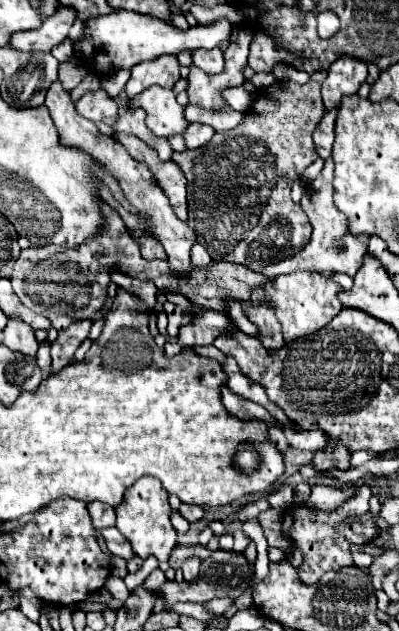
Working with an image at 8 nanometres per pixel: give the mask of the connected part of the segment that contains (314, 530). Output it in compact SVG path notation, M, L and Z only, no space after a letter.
M362 485L356 489L356 493L344 501L336 511L318 511L306 505L290 505L284 511L282 517L282 533L302 551L302 565L298 567L300 579L306 585L314 585L320 581L320 577L326 571L336 571L342 567L350 567L354 565L352 553L350 553L350 545L352 544L368 544L372 543L378 537L378 527L372 521L348 521L348 515L362 515L366 513L368 501L370 501L372 493L370 493L370 485Z

